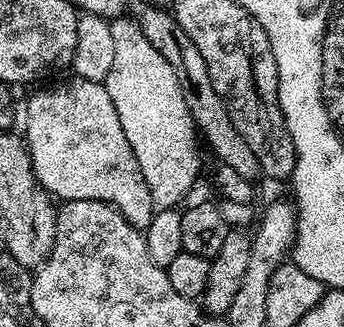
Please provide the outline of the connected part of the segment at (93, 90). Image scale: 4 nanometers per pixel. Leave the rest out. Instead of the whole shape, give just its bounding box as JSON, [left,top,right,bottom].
[24,76,156,231]

